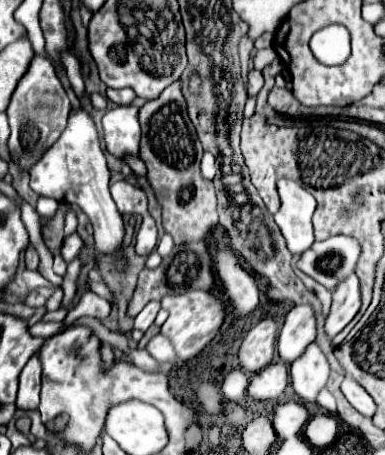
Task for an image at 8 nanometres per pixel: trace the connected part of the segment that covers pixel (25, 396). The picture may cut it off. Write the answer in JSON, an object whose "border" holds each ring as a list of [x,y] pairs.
{"border":[[[37,357],[25,365],[19,377],[19,393],[17,393],[17,407],[23,411],[37,411],[41,393],[41,363]]]}

